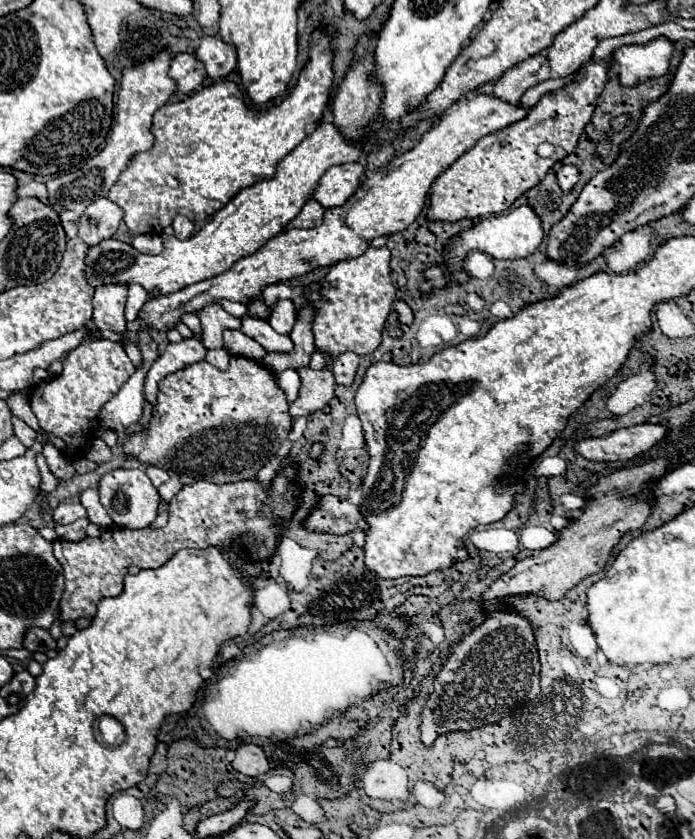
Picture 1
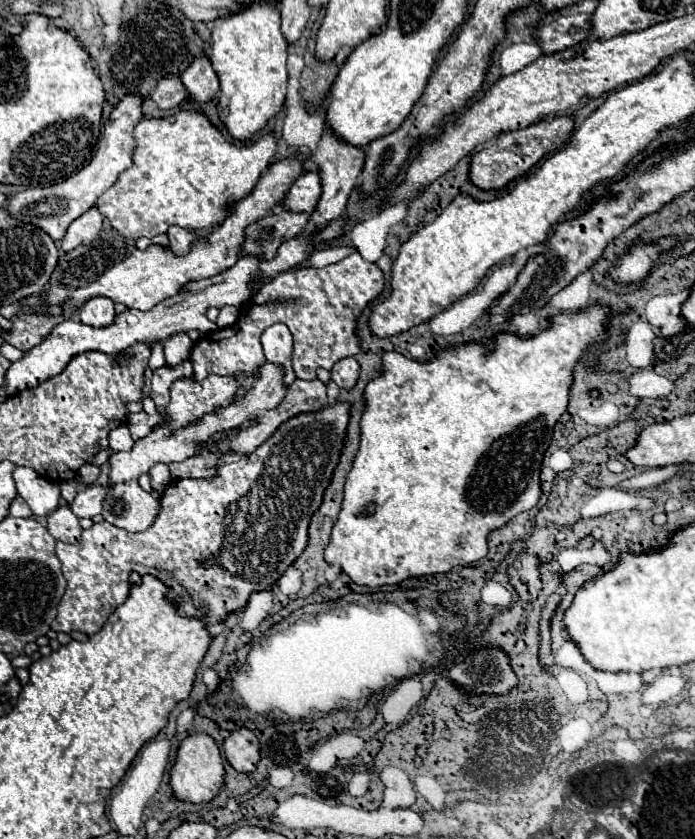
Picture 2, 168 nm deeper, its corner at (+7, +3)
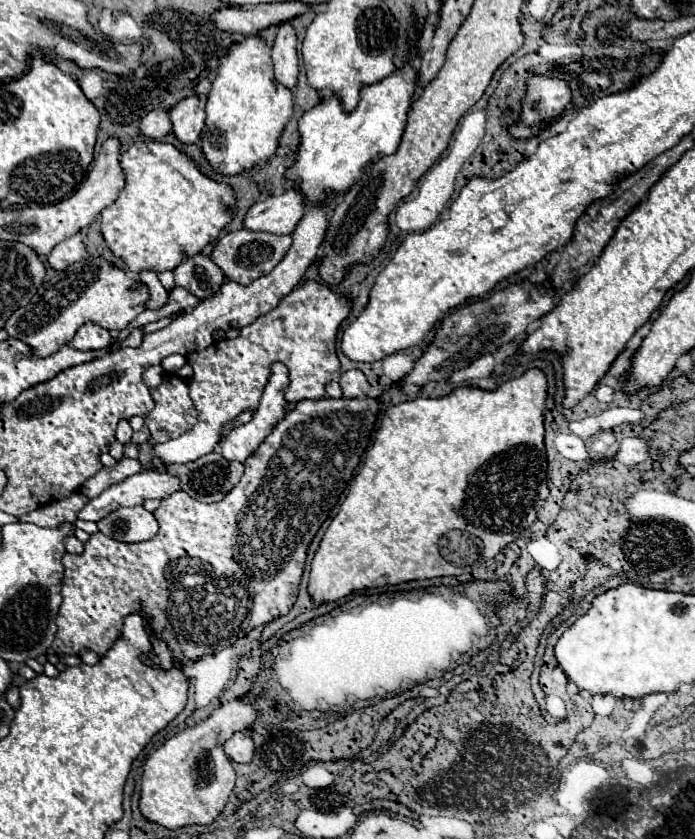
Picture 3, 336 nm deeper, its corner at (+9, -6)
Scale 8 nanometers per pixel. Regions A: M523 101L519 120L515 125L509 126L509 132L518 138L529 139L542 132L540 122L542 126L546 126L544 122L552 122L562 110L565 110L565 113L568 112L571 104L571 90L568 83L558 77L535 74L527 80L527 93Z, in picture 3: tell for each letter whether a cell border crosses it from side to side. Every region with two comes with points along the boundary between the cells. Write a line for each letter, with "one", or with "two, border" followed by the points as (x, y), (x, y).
A: one

